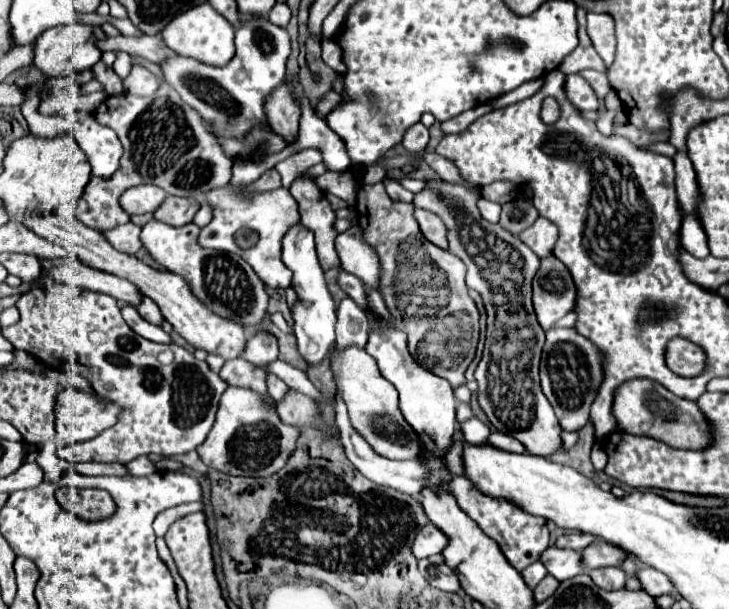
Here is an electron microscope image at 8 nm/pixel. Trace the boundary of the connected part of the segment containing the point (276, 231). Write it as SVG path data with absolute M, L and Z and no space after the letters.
M229 182L223 188L207 192L207 204L213 208L213 220L201 228L199 244L203 248L215 248L223 252L235 252L251 264L255 274L271 288L287 288L291 284L291 270L281 260L281 238L289 226L299 222L297 202L287 188L261 192L253 196L241 196Z

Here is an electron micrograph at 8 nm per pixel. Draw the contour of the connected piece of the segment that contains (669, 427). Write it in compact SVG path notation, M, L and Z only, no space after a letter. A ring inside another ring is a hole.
M633 378L623 382L613 396L613 418L619 430L629 434L643 434L655 440L665 442L673 448L691 448L699 450L711 442L709 426L699 414L699 408L691 400L683 400L671 392L667 392L659 382L651 382L647 378Z

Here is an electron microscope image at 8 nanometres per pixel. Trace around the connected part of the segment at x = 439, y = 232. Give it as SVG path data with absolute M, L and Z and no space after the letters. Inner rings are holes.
M415 208L415 218L419 222L419 228L423 232L423 236L433 242L435 246L447 250L449 242L447 242L447 228L443 224L443 220L437 214L431 214L429 210L423 208Z

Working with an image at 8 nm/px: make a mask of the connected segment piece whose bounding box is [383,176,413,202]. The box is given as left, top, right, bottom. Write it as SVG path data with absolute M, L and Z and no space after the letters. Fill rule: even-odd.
M385 176L385 178L383 178L383 184L385 184L387 194L389 194L393 200L401 200L401 202L411 202L411 200L413 200L413 194L411 194L409 190L405 190L395 178Z

